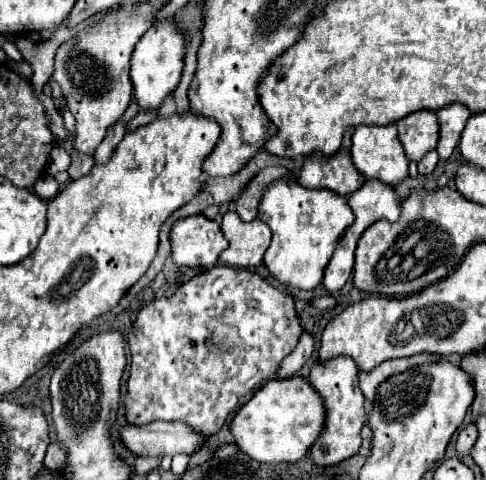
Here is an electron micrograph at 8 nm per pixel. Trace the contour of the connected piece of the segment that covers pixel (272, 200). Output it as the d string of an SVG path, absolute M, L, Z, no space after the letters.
M287 177L275 181L261 199L259 205L259 219L265 221L271 231L273 239L267 247L263 261L269 273L285 285L313 291L325 273L325 267L331 259L331 253L345 233L345 229L353 223L355 215L347 205L347 199L337 195L335 191L325 189L307 189L297 183L297 179Z

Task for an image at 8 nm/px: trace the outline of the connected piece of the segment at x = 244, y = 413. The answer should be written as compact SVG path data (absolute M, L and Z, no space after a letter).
M305 377L271 379L247 401L231 423L231 433L241 453L261 463L295 463L309 453L325 427L321 395Z

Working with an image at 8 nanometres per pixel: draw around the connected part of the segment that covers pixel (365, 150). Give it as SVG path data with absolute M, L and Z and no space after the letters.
M359 125L353 133L353 147L351 147L355 167L367 177L379 177L379 181L387 185L397 185L401 179L407 177L407 155L397 135L397 125Z

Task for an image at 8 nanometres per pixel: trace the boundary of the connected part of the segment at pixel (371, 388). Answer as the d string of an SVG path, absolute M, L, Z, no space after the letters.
M415 355L415 357L409 357L409 359L397 359L397 361L385 361L381 365L377 365L373 371L359 371L359 387L365 395L367 401L373 401L375 393L377 393L377 387L389 377L389 375L395 375L395 373L401 373L401 371L407 371L411 367L417 367L417 365L423 365L427 361L441 361L441 357L435 357L435 355Z

